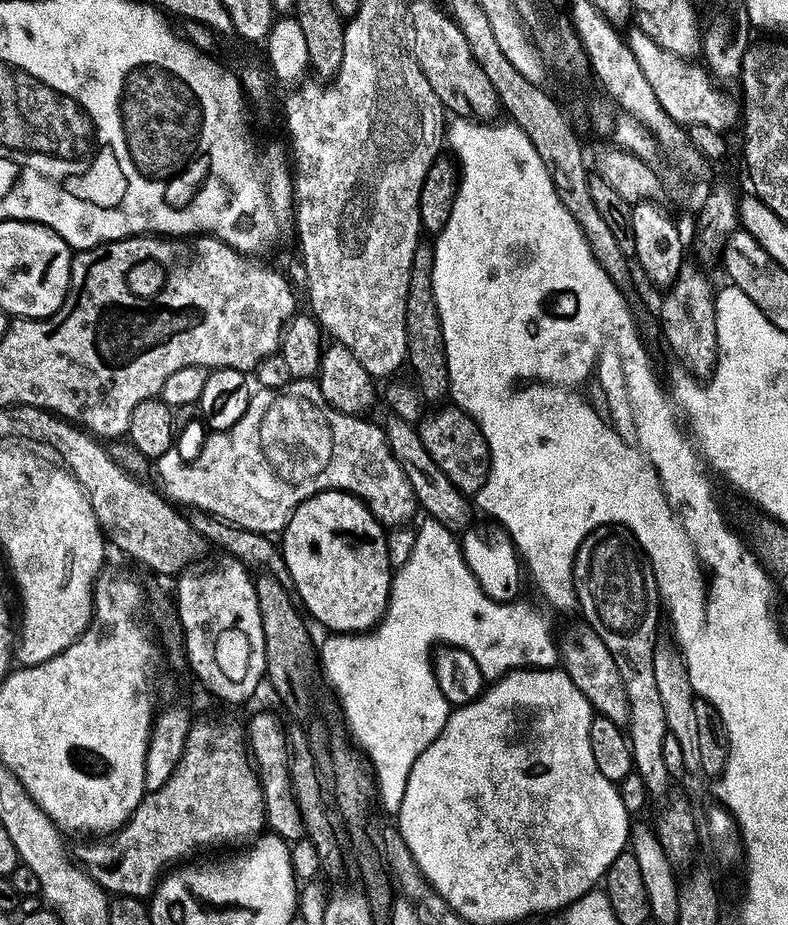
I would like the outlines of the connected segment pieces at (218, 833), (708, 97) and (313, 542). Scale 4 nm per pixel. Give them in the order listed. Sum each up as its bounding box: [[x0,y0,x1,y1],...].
[[74,722,265,898],[627,30,742,134],[282,492,394,634]]

